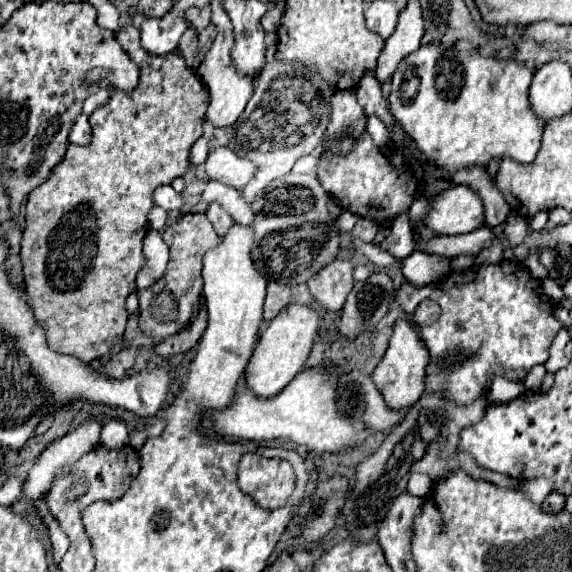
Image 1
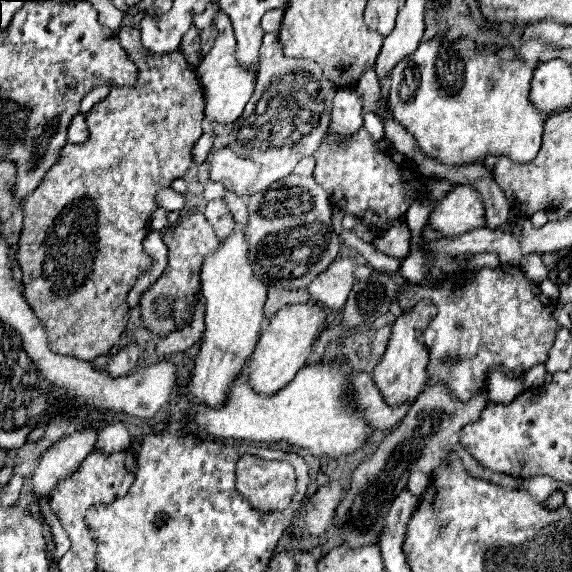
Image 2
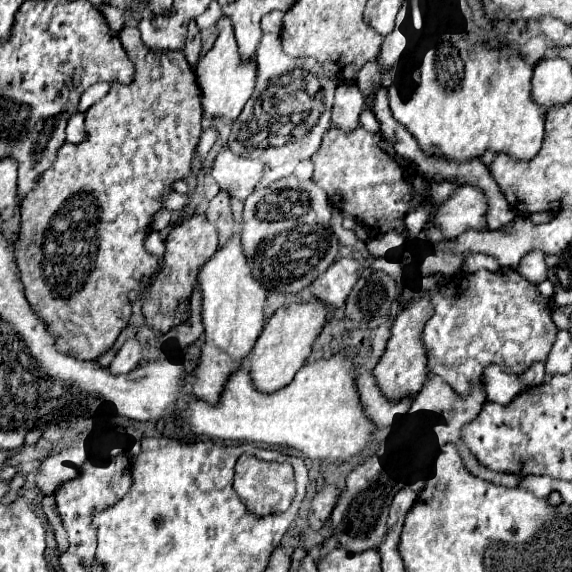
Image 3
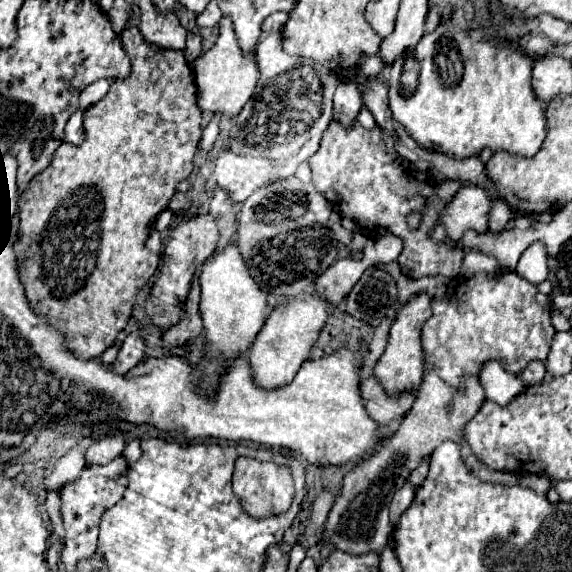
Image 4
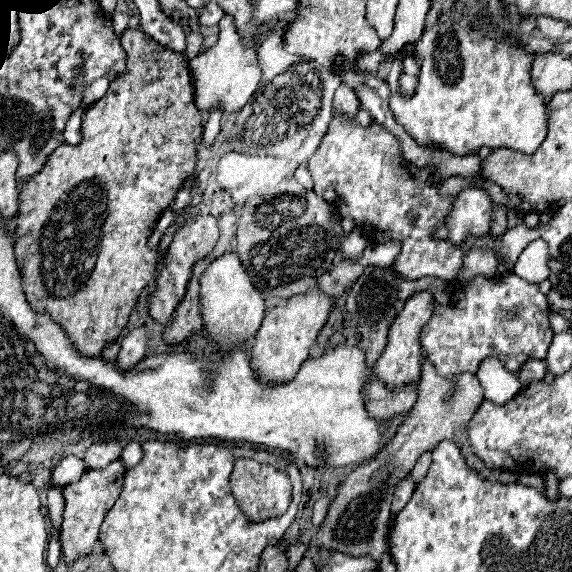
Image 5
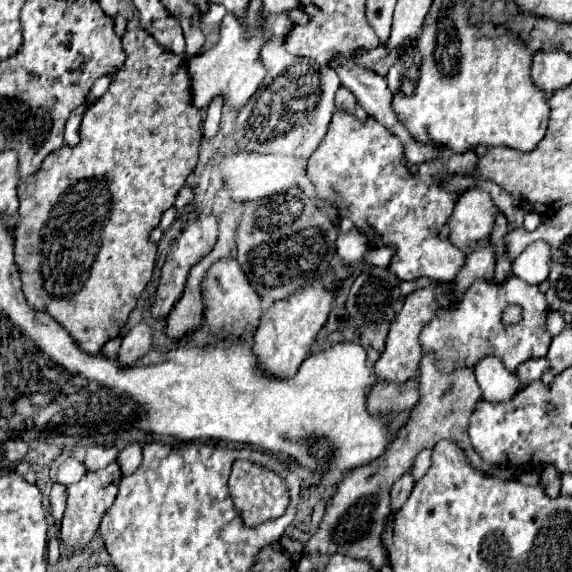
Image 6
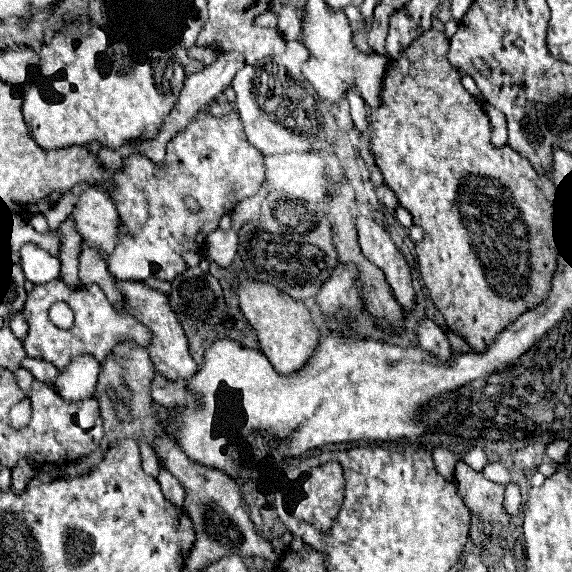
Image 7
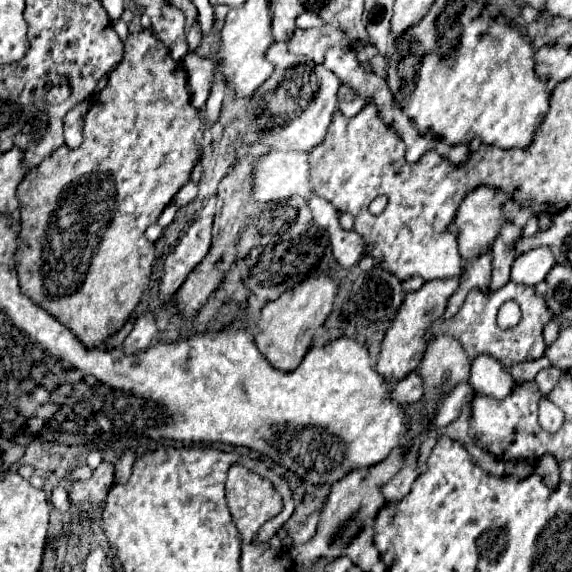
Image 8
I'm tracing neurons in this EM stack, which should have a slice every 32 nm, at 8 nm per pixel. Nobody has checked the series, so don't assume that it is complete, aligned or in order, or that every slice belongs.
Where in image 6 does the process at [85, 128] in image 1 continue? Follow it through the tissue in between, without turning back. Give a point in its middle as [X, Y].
[72, 135]

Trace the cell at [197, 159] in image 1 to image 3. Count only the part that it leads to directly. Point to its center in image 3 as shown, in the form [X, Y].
[209, 137]

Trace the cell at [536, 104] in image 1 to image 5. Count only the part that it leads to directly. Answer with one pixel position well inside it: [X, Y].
[551, 72]

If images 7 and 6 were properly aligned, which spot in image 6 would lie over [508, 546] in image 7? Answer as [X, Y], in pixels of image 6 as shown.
[63, 546]

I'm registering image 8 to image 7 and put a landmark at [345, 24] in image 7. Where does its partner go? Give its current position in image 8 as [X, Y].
[226, 24]

